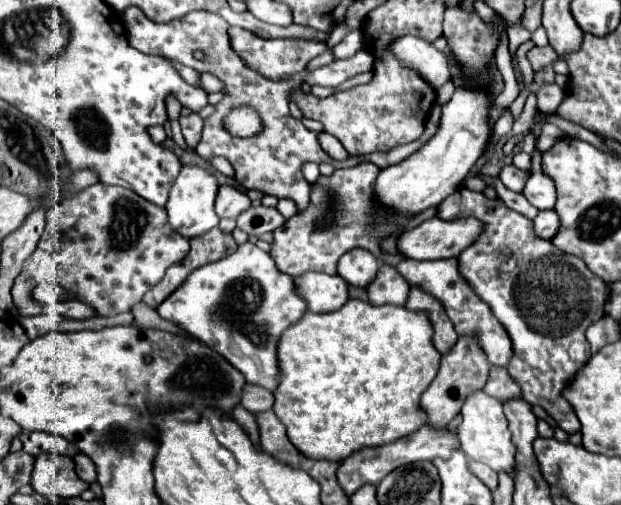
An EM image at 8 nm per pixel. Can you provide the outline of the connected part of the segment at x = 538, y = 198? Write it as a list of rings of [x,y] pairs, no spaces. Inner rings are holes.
[[[533,150],[532,174],[530,174],[530,178],[528,178],[522,194],[538,210],[550,210],[550,208],[554,208],[554,202],[556,202],[556,190],[554,190],[552,178],[548,178],[546,174],[542,174],[541,159],[542,155]]]

